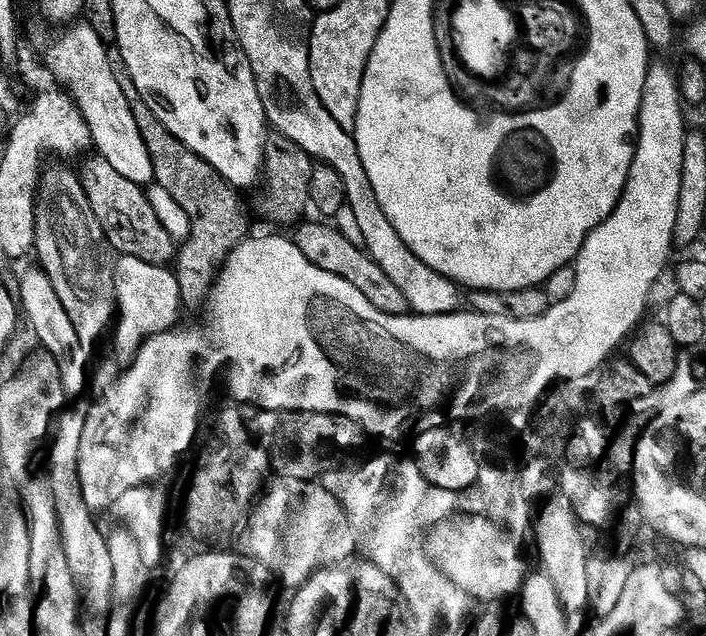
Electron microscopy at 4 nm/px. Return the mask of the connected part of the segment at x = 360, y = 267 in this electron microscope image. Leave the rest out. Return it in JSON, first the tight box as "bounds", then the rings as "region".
{"bounds":[294,219,409,316],"region":[[[316,219],[317,221],[307,220],[295,225],[294,239],[298,250],[302,250],[302,254],[306,254],[306,258],[310,262],[314,262],[314,266],[322,266],[322,270],[330,270],[330,274],[338,274],[338,278],[346,278],[346,282],[350,282],[350,286],[362,290],[362,294],[366,294],[366,298],[370,298],[370,306],[378,306],[378,310],[382,310],[386,314],[402,316],[409,311],[402,290],[398,290],[398,286],[394,286],[394,282],[390,282],[390,278],[386,278],[386,274],[378,266],[378,262],[371,260],[363,248],[354,246],[344,234],[339,232],[334,223],[321,222],[319,219]]]}

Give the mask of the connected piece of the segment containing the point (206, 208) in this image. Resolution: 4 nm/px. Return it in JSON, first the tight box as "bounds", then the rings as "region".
{"bounds":[108,48,249,309],"region":[[[108,48],[110,66],[114,69],[114,78],[118,86],[122,86],[122,94],[126,94],[126,102],[130,102],[130,110],[134,114],[134,122],[138,122],[138,134],[142,134],[142,142],[146,142],[146,154],[150,154],[152,178],[170,193],[170,198],[186,210],[186,218],[190,218],[190,234],[179,241],[174,257],[174,271],[178,282],[178,294],[181,305],[185,309],[199,309],[208,299],[208,292],[216,280],[216,273],[224,265],[224,259],[249,235],[248,216],[240,202],[241,193],[227,184],[194,150],[190,150],[156,116],[156,109],[150,107],[138,94],[134,82],[124,71],[124,61],[120,59],[119,48]]]}

